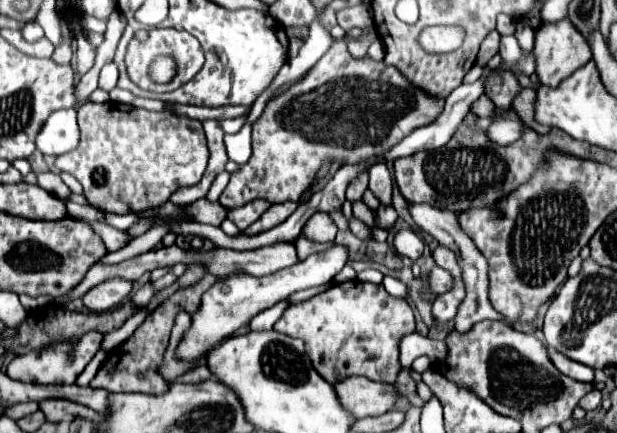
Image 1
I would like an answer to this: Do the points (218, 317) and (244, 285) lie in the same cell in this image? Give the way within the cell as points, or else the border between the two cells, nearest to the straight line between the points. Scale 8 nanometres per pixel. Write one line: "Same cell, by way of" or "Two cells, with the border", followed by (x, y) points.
Same cell, by way of (227, 304)

